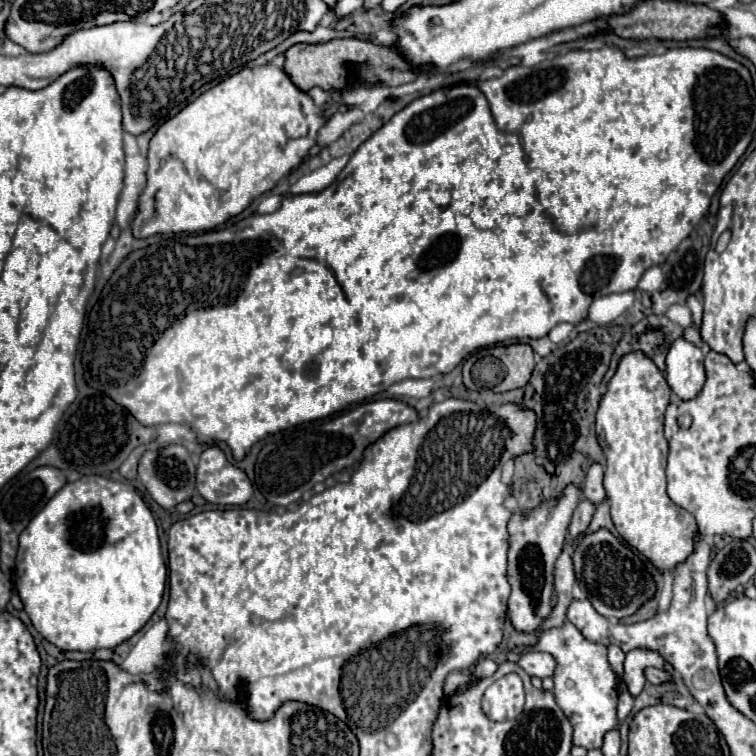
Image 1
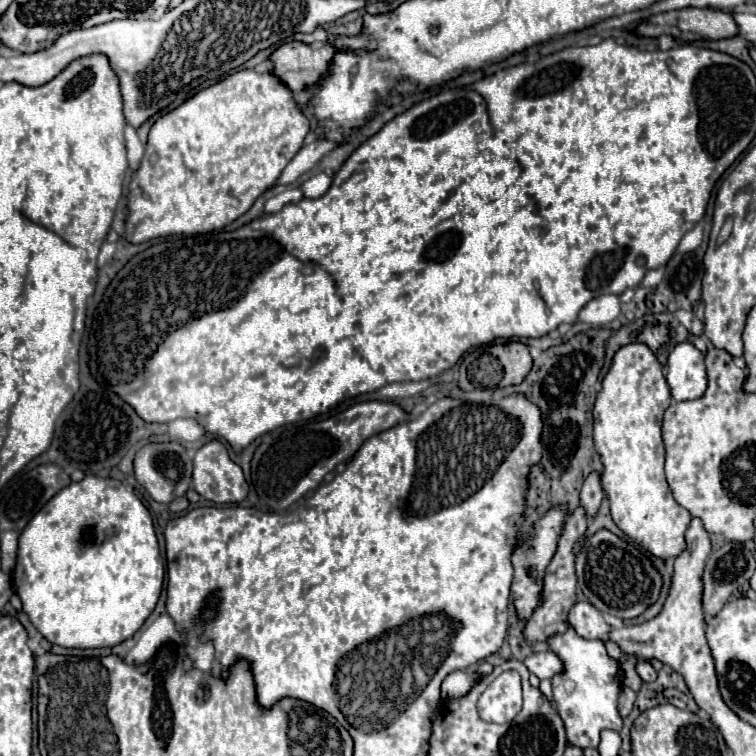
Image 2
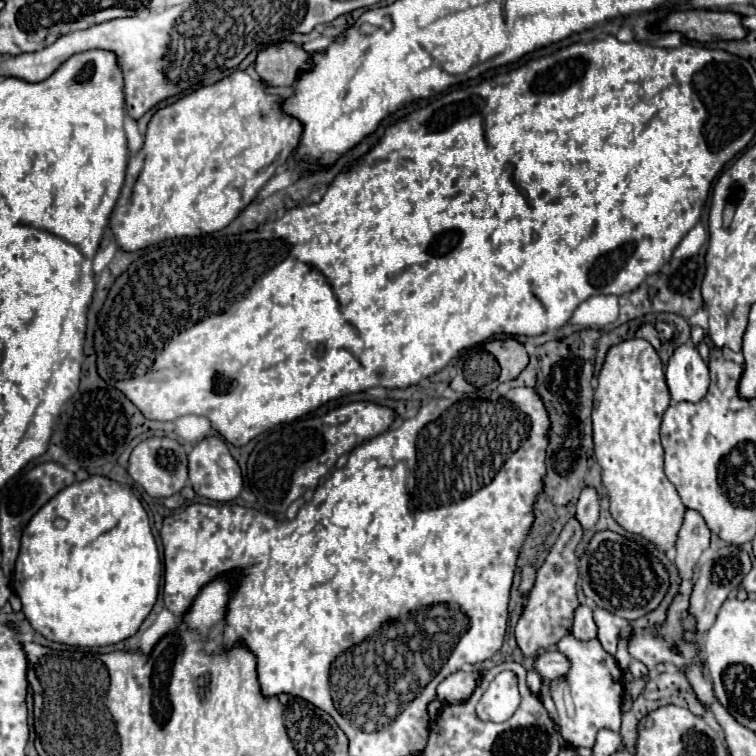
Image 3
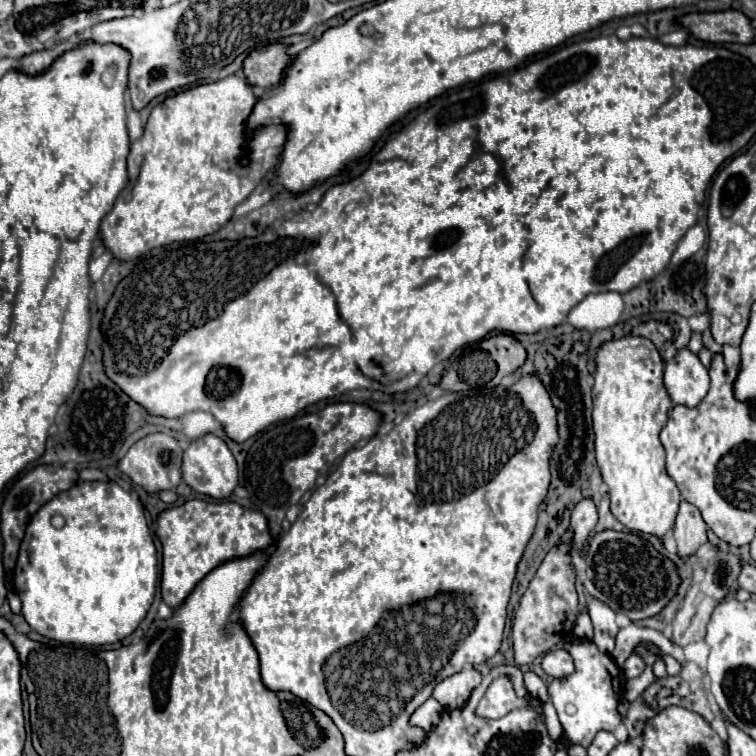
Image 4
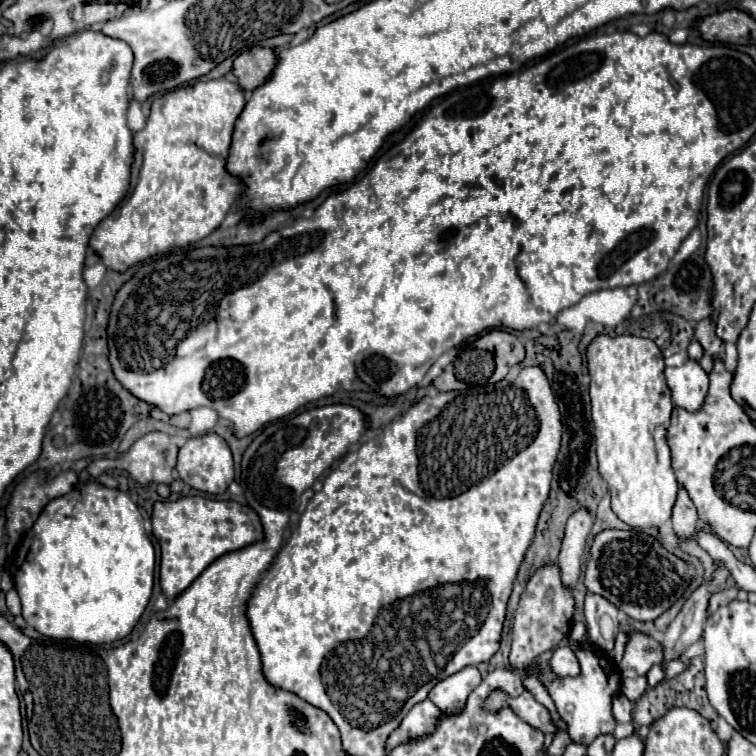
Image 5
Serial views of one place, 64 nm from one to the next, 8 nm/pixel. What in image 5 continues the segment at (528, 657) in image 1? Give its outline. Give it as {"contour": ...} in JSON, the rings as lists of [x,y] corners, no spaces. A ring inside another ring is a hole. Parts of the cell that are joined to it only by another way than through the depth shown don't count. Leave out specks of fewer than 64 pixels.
{"contour":[[[558,646],[554,650],[554,654],[552,654],[550,666],[562,678],[564,676],[578,676],[580,674],[580,664],[576,660],[576,654],[570,650],[570,646]]]}

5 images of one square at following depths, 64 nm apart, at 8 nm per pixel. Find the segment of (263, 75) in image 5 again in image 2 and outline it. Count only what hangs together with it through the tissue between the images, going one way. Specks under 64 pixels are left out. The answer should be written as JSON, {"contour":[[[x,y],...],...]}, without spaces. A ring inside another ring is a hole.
{"contour":[[[302,42],[282,44],[270,54],[272,74],[292,92],[304,92],[306,88],[316,86],[318,80],[328,72],[334,52],[336,48],[330,46],[312,50]]]}

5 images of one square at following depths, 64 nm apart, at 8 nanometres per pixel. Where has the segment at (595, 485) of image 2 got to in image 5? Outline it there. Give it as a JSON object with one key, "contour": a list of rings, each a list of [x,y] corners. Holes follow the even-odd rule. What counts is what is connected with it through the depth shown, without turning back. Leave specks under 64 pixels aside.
{"contour":[[[586,508],[574,512],[568,518],[564,540],[560,546],[558,560],[556,560],[556,564],[560,568],[562,584],[568,590],[572,590],[580,578],[580,568],[582,568],[580,558],[582,558],[584,542],[586,542],[586,536],[588,536],[592,524],[594,524],[594,518],[590,516],[590,512]]]}

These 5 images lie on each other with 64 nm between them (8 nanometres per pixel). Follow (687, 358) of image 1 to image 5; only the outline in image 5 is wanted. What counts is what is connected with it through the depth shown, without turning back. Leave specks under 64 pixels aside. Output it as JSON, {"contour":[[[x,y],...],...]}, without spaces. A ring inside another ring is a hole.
{"contour":[[[688,360],[678,368],[666,368],[666,382],[672,390],[672,400],[678,408],[696,412],[702,408],[708,392],[708,374],[698,362]]]}

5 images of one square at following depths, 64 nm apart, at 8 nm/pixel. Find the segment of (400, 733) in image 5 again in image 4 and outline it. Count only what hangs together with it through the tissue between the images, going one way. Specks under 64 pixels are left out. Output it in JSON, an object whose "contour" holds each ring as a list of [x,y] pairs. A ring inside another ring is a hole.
{"contour":[[[428,698],[420,708],[416,708],[416,712],[412,714],[410,724],[418,726],[418,728],[424,728],[424,732],[430,732],[440,722],[442,710],[444,708],[434,698]]]}

